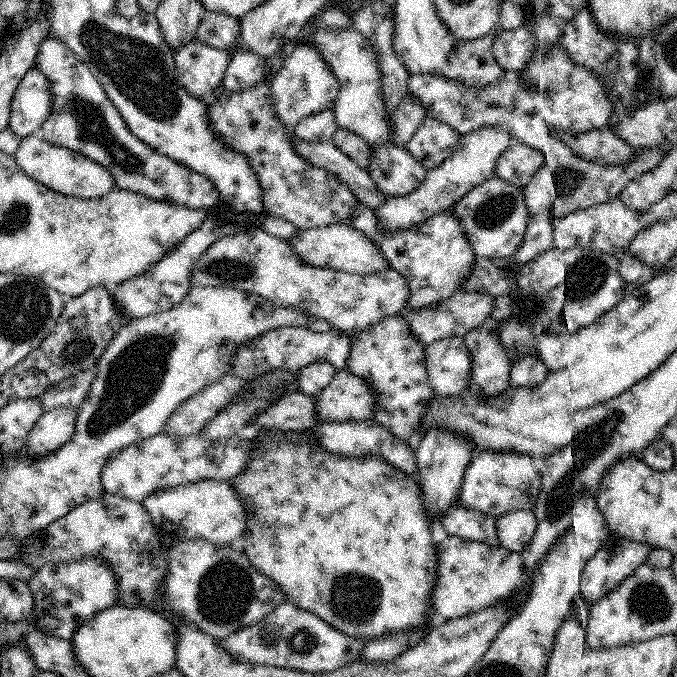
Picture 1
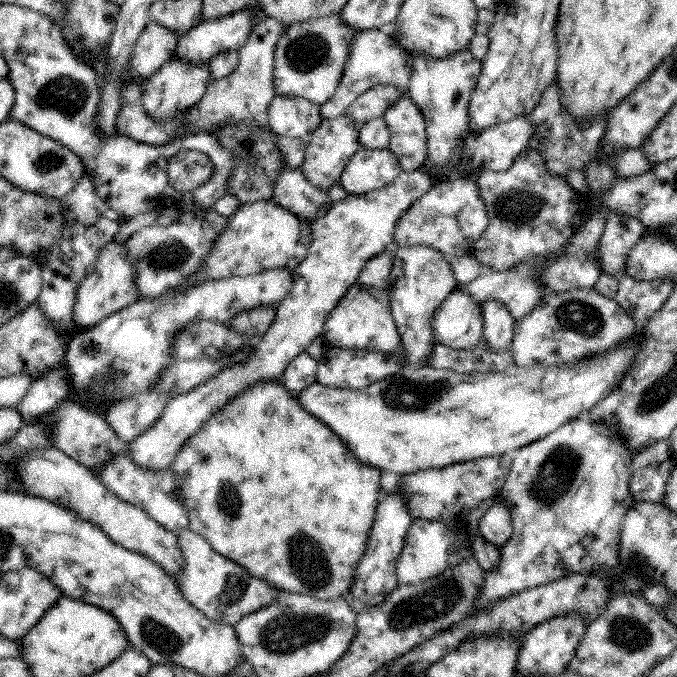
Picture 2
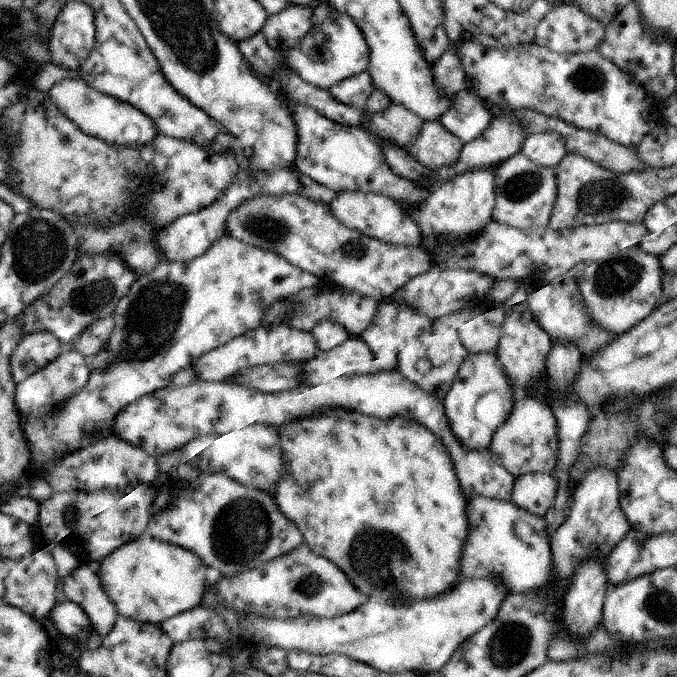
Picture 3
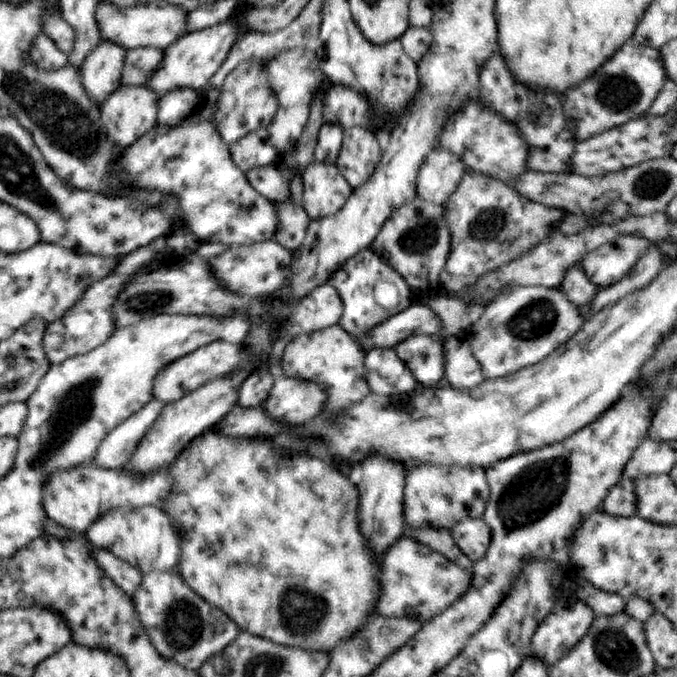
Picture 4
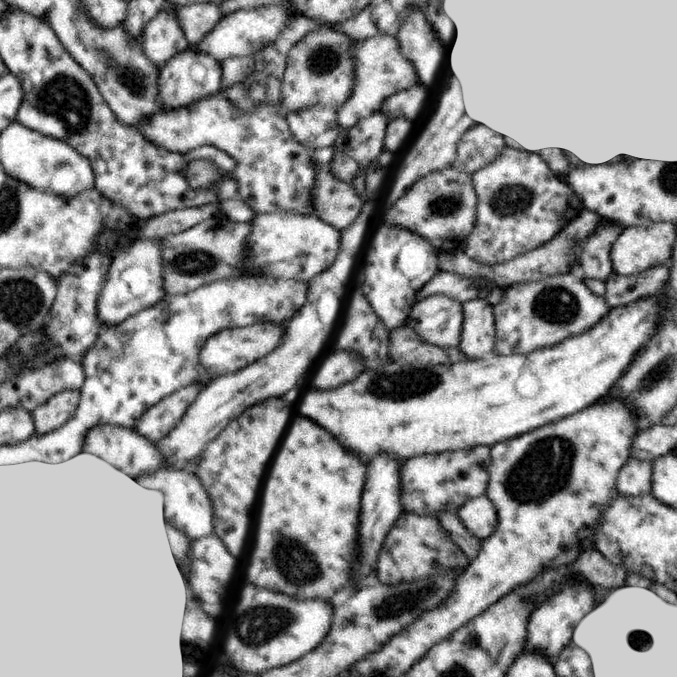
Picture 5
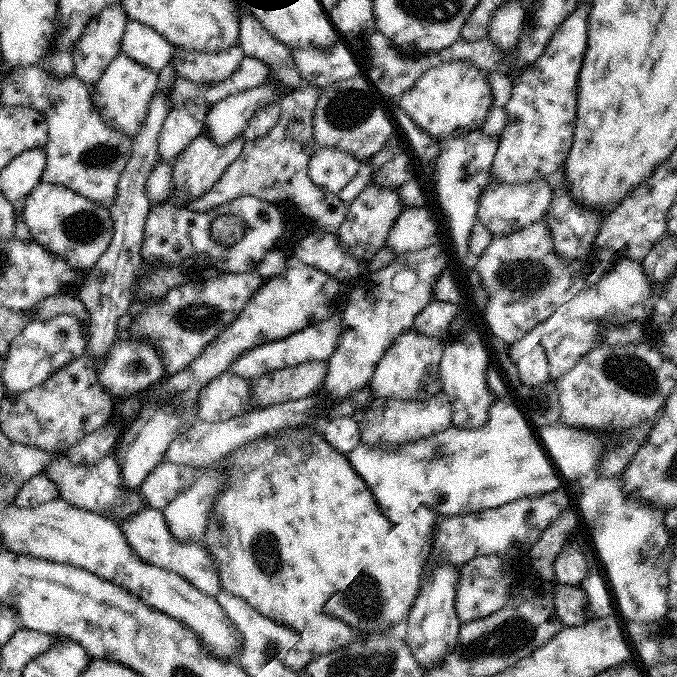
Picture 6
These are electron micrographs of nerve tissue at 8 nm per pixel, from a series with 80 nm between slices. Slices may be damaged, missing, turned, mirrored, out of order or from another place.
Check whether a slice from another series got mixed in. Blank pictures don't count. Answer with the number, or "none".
none

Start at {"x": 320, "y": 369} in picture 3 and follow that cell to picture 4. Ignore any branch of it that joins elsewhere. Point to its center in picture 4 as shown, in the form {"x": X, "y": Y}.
{"x": 292, "y": 400}

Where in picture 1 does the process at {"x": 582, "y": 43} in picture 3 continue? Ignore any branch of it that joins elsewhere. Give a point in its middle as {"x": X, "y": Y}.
{"x": 513, "y": 49}

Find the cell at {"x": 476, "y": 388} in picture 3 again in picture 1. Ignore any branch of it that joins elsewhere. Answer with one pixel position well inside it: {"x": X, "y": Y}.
{"x": 442, "y": 458}

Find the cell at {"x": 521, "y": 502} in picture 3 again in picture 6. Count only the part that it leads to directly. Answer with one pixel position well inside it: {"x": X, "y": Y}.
{"x": 571, "y": 570}

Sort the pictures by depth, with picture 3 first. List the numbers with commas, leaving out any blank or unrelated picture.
3, 1, 4, 5, 2, 6

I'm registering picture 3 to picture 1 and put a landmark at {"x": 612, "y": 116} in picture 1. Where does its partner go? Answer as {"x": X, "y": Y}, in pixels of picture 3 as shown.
{"x": 646, "y": 132}

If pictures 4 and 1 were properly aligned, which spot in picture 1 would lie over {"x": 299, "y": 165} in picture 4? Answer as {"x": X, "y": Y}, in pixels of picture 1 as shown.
{"x": 367, "y": 149}

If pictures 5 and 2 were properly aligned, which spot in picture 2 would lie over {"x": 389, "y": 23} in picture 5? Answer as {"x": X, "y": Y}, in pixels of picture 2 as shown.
{"x": 368, "y": 16}

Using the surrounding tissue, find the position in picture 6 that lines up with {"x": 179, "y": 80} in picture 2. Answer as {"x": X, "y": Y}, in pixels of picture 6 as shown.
{"x": 216, "y": 142}

